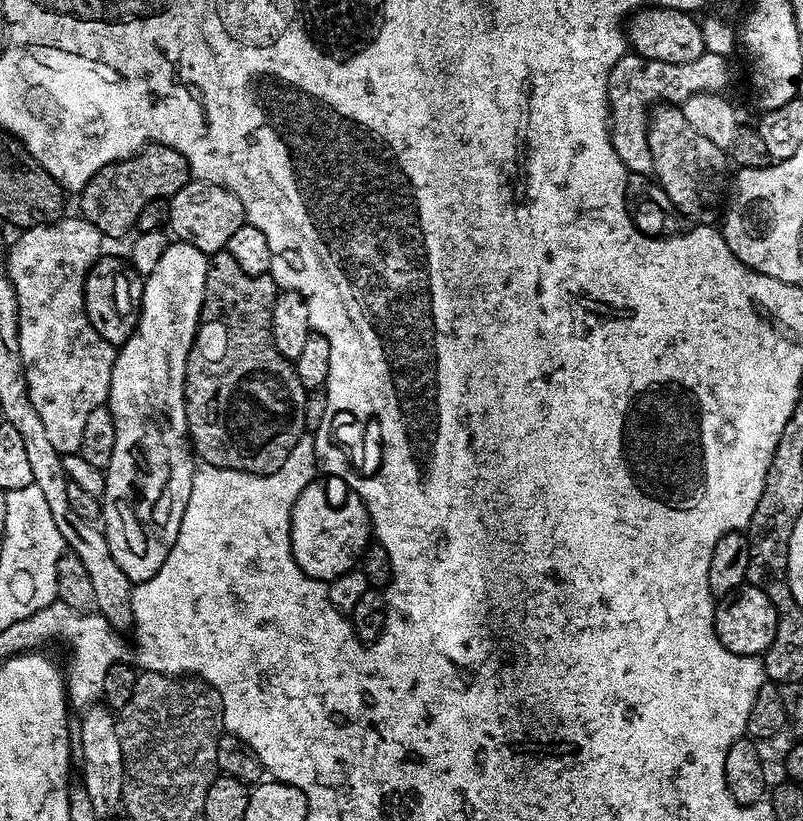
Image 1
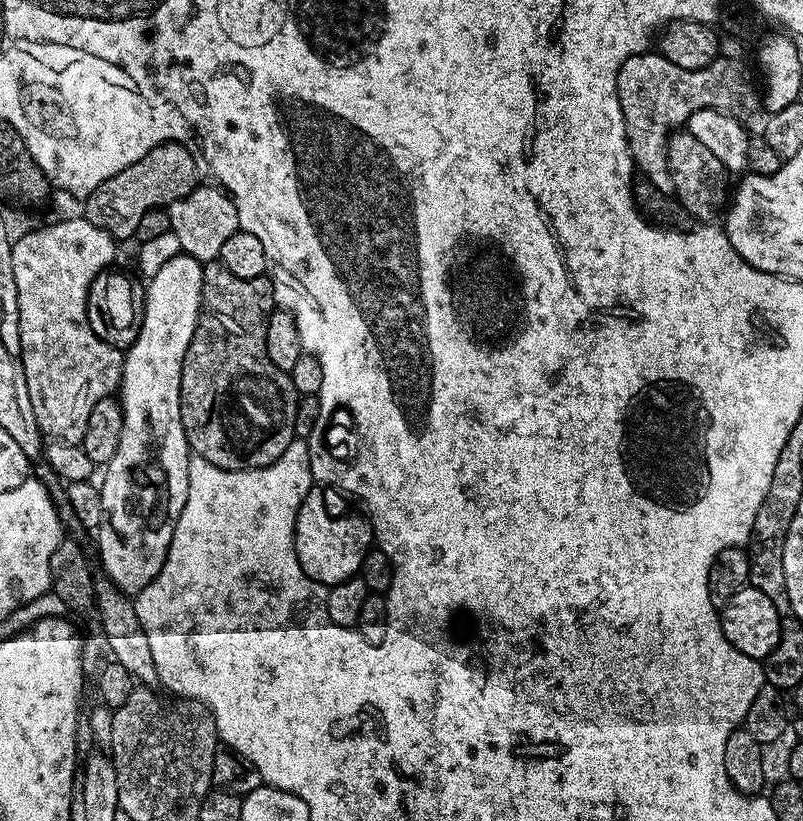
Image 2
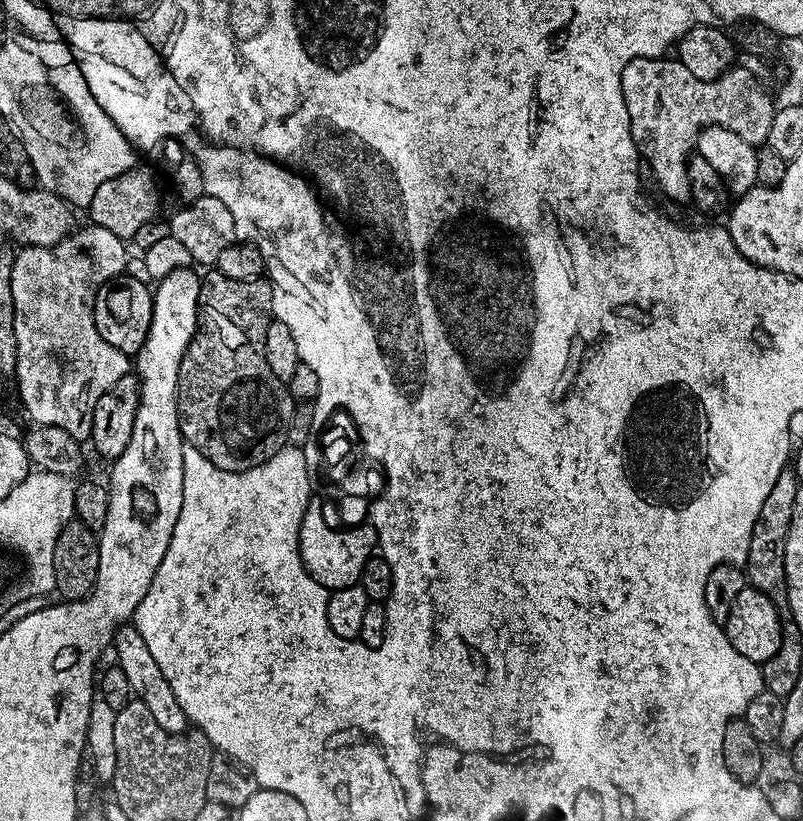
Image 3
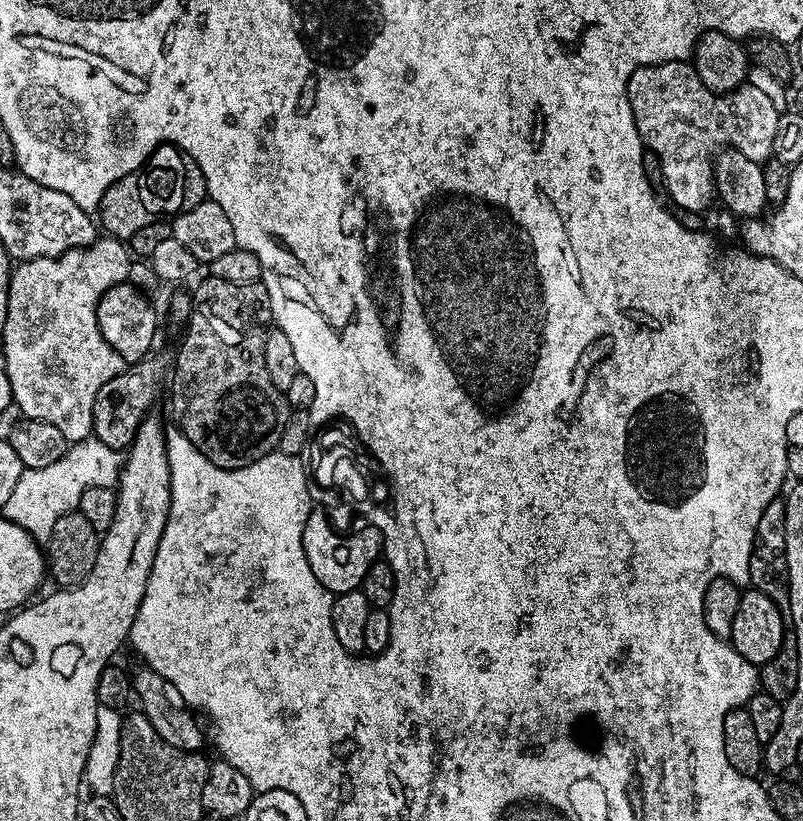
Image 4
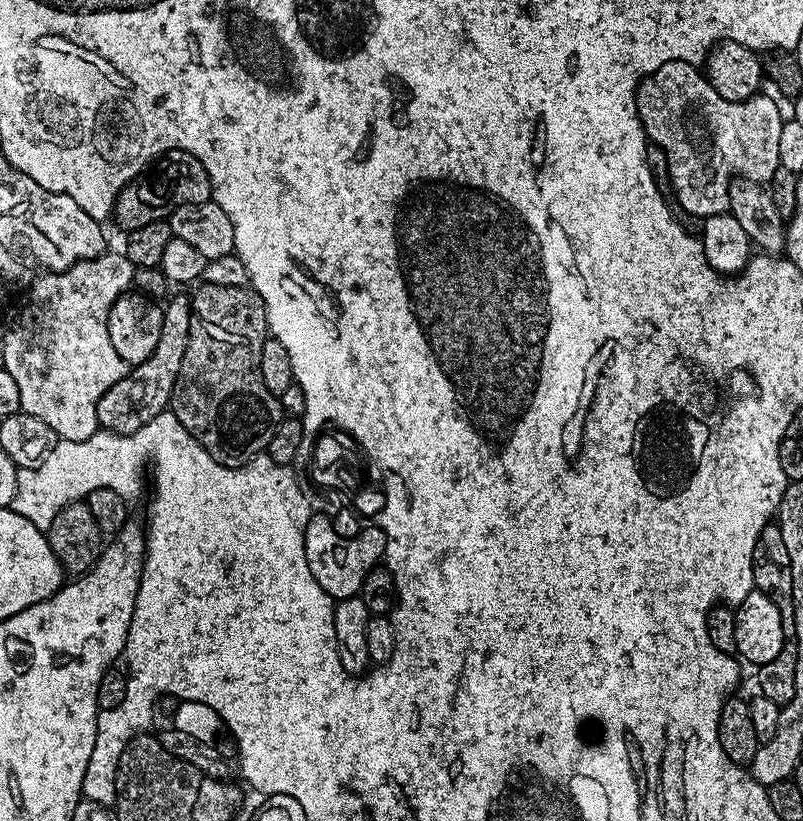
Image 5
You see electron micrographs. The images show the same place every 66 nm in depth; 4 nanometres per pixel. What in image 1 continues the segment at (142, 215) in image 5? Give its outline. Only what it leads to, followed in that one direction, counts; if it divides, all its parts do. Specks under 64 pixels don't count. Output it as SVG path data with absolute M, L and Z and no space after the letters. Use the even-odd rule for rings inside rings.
M145 144L130 158L107 164L78 194L79 215L90 221L106 238L124 236L136 227L136 219L146 202L168 200L182 190L190 179L188 159L178 150L165 144Z

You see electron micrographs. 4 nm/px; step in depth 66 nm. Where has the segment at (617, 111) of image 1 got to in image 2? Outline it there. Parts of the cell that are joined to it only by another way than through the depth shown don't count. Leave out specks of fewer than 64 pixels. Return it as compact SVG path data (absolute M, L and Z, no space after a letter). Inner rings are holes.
M649 50L637 56L628 56L618 70L618 102L626 122L628 149L635 171L648 180L659 192L672 192L672 179L668 169L668 137L681 126L687 125L690 114L703 108L727 112L729 116L745 118L751 112L761 111L762 96L752 85L744 60L718 58L702 70L682 70L674 66L659 51Z

